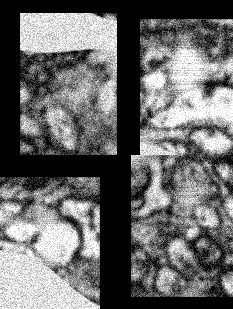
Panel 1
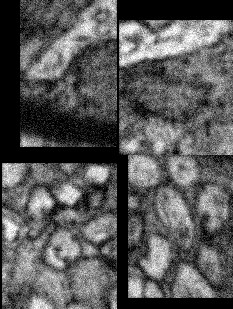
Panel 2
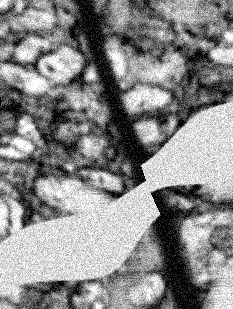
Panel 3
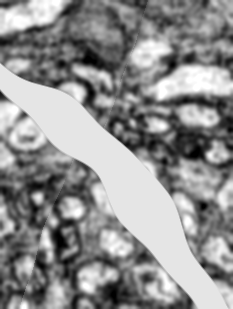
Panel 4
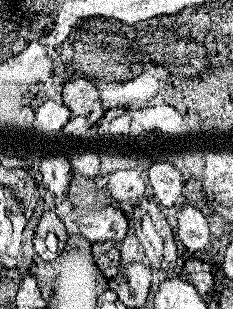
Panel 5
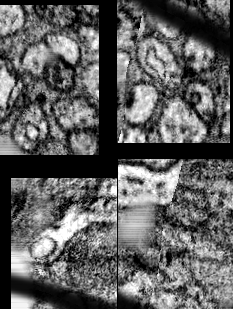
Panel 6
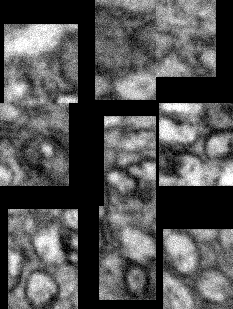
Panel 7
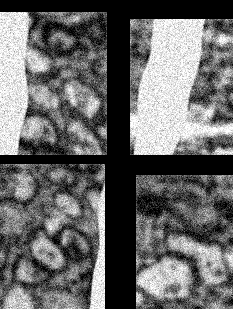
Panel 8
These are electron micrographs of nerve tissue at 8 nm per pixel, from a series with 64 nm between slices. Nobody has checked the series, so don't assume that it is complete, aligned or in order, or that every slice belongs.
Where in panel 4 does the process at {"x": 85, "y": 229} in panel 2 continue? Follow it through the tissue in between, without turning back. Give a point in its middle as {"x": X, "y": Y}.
{"x": 93, "y": 279}

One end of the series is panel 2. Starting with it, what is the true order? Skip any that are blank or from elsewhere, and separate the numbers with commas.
2, 6, 5, 3, 7, 4, 1, 8

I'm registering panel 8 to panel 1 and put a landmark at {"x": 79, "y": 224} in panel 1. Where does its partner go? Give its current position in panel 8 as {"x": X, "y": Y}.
{"x": 188, "y": 261}

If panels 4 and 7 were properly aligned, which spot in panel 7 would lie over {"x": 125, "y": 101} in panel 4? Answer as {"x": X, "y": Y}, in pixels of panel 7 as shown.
{"x": 124, "y": 149}

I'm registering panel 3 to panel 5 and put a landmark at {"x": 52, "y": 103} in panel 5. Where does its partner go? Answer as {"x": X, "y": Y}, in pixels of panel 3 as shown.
{"x": 67, "y": 49}

